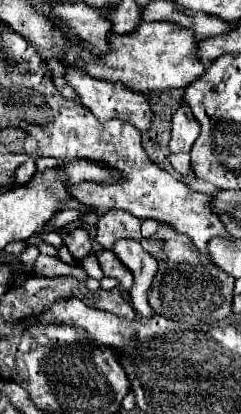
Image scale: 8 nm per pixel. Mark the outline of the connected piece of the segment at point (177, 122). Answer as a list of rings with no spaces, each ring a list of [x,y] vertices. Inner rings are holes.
[[[181,105],[171,119],[171,141],[169,141],[171,153],[189,153],[197,135],[199,123],[195,121],[191,109],[187,105]]]

